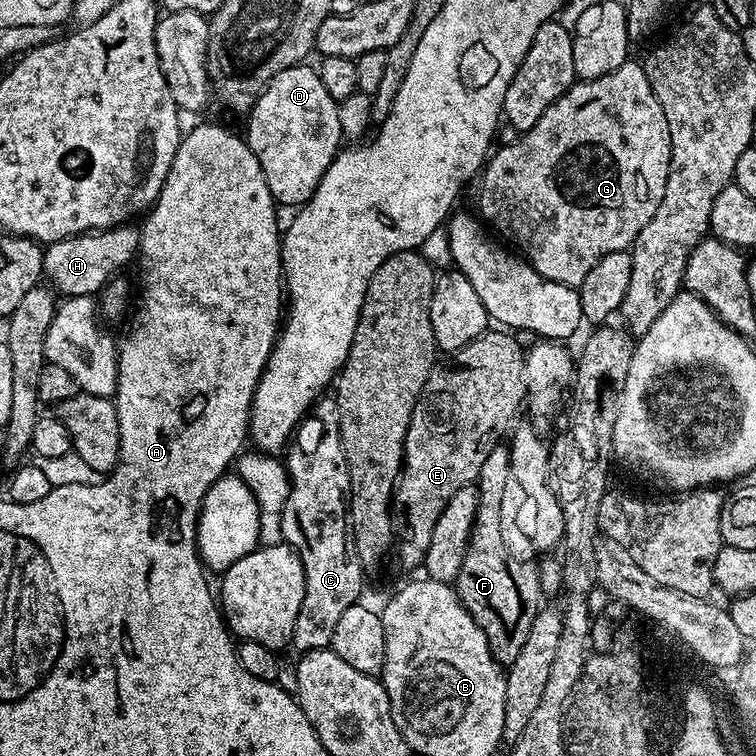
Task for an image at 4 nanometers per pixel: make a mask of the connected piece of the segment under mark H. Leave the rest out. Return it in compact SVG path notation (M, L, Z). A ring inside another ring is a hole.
M131 223L119 228L107 228L105 232L85 232L83 236L71 236L44 248L44 276L47 283L61 297L95 297L113 276L123 273L128 263L137 259L140 251L140 228Z

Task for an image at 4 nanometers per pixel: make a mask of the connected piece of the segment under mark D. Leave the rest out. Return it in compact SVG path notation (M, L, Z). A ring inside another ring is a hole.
M296 64L282 70L268 83L247 117L246 139L258 166L262 166L266 186L270 186L277 205L285 204L291 210L307 204L342 148L338 101L326 94L319 71L308 67Z

